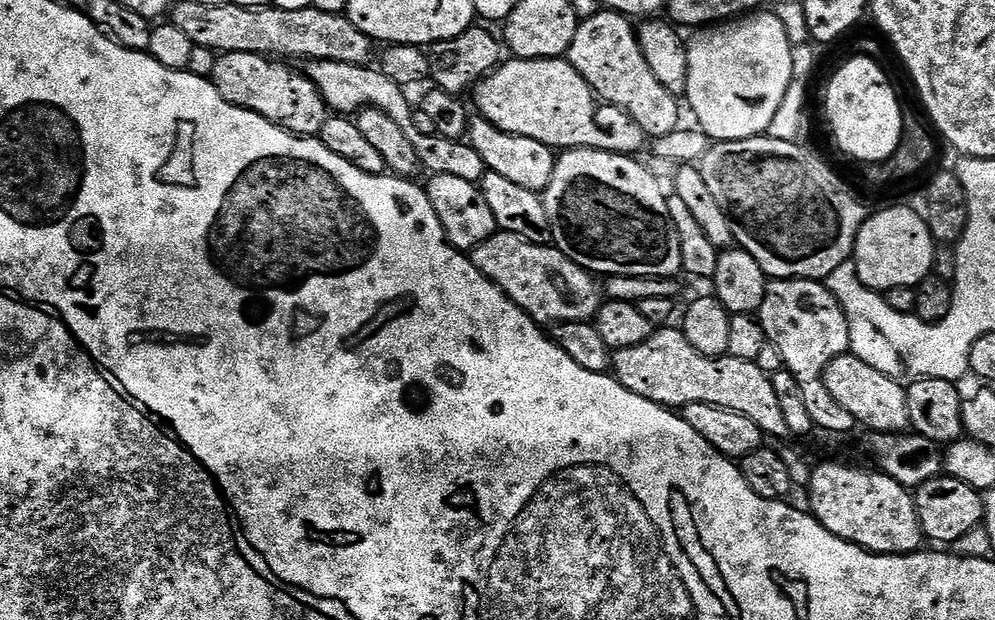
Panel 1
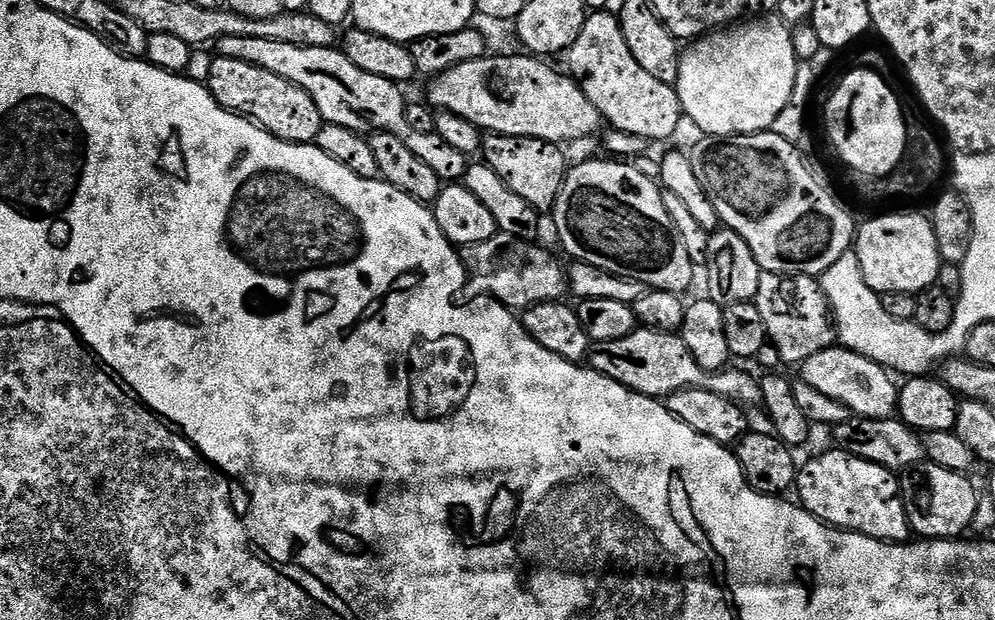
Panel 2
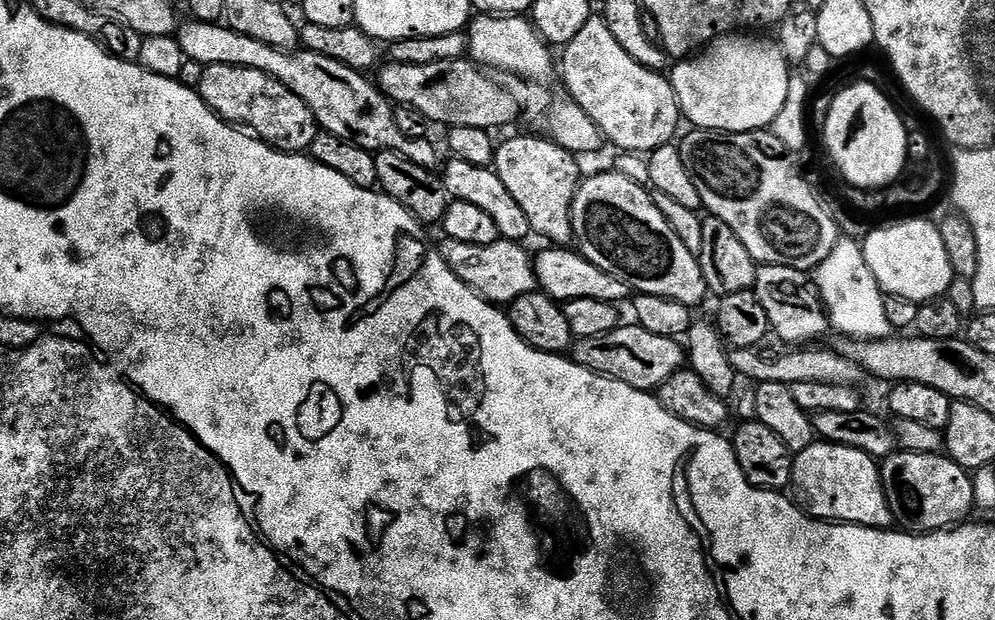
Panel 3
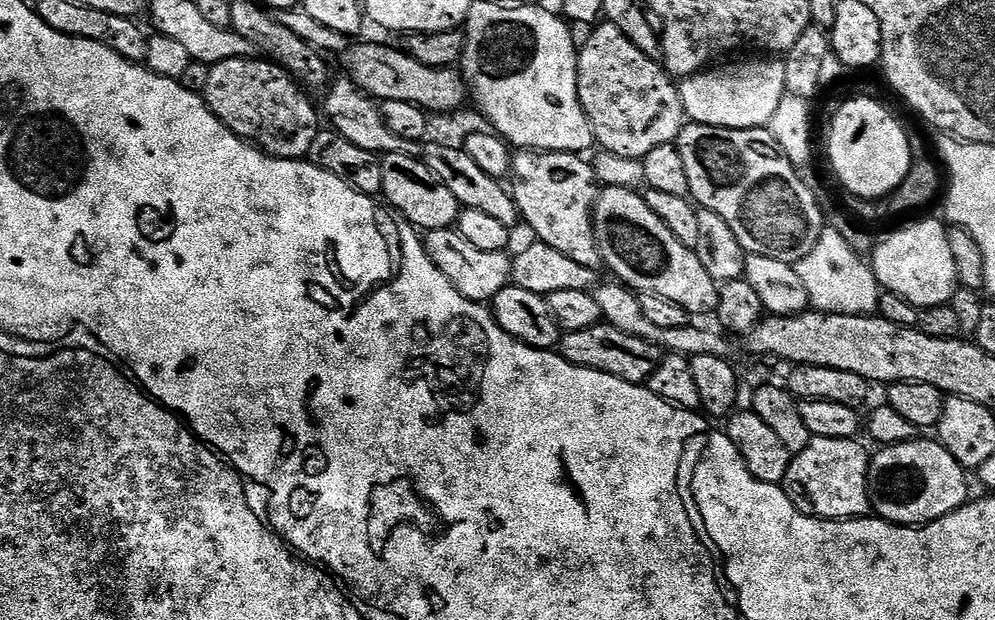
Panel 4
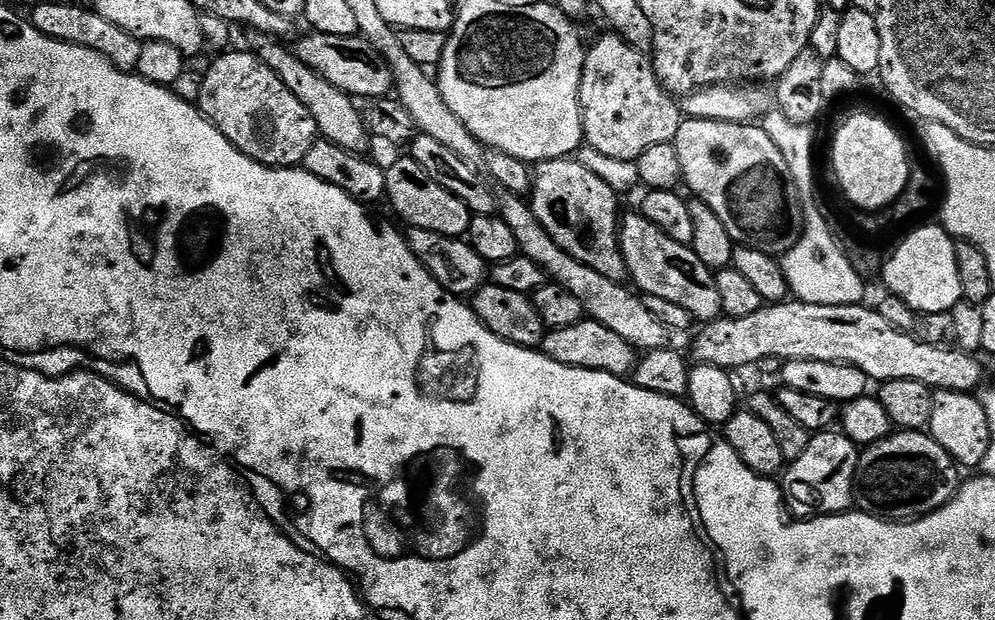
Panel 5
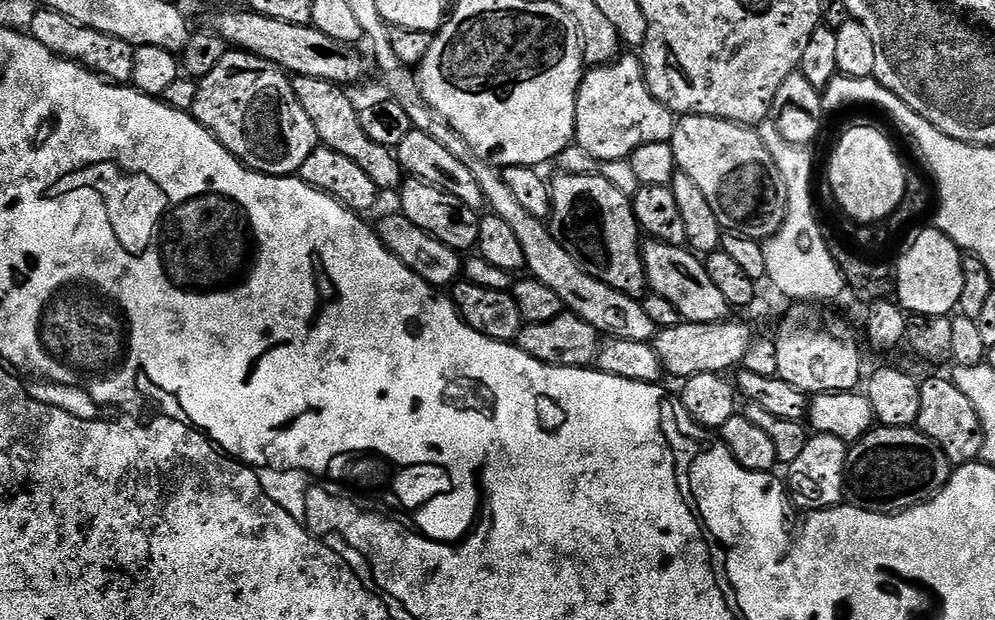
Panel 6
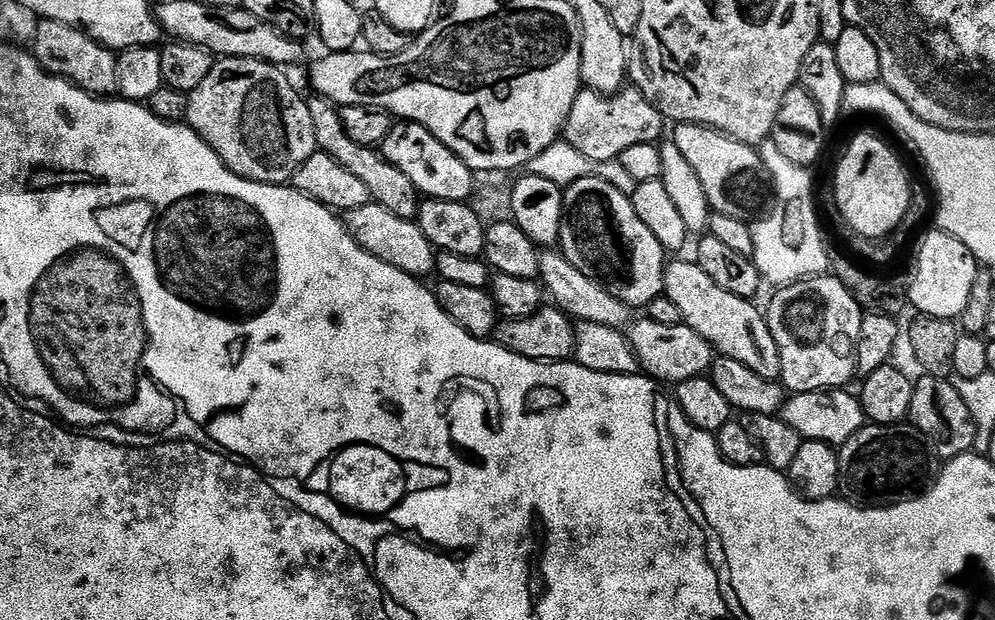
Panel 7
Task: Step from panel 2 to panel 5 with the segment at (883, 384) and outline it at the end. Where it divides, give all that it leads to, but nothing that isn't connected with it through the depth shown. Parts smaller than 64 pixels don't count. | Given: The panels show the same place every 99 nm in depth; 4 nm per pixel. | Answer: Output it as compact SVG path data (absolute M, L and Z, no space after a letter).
M501 191L498 196L498 214L514 233L514 242L518 242L520 247L519 255L530 258L530 262L538 262L545 277L551 283L570 290L570 294L574 294L574 298L582 302L585 313L602 326L606 326L606 330L614 330L614 334L626 338L626 342L630 342L644 352L674 350L684 354L691 349L694 339L691 331L674 330L674 326L666 326L666 322L658 322L658 318L654 318L654 314L650 314L646 306L642 306L640 296L631 287L625 286L621 281L606 278L606 274L598 274L598 270L590 270L590 266L566 254L566 250L562 250L558 242L554 242L554 238L546 234L542 222L538 222L531 203L525 197Z

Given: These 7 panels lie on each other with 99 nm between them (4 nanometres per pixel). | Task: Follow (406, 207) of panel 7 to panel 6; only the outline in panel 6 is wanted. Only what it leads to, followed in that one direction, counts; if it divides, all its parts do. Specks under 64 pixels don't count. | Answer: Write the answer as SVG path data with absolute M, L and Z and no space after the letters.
M292 76L292 89L306 114L310 114L310 122L314 122L317 141L330 150L338 150L338 154L346 154L364 173L374 181L374 186L381 190L399 189L406 179L406 173L396 159L396 153L391 148L382 146L362 130L360 108L339 84L310 78L309 76Z

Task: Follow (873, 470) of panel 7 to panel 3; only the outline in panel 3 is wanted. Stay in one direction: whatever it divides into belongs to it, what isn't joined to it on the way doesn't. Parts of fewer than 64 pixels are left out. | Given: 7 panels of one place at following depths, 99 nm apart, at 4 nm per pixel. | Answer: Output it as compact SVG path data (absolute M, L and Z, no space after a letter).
M893 451L880 464L880 477L893 521L913 534L945 531L967 521L976 508L968 469L958 466L946 454Z

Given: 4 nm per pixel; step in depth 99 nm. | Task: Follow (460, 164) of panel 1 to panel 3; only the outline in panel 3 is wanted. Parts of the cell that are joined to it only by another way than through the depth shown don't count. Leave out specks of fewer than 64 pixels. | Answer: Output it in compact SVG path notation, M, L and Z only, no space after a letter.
M189 19L181 23L178 39L185 57L205 66L246 66L250 70L262 70L270 74L282 86L286 86L314 114L317 125L323 131L334 134L343 140L354 142L370 153L397 152L410 162L426 170L436 172L441 167L442 159L431 144L431 139L411 140L398 130L396 108L391 100L380 91L375 83L367 80L363 71L356 71L334 58L307 50L285 50L266 46L258 38L238 34L223 23L207 24L201 20Z

